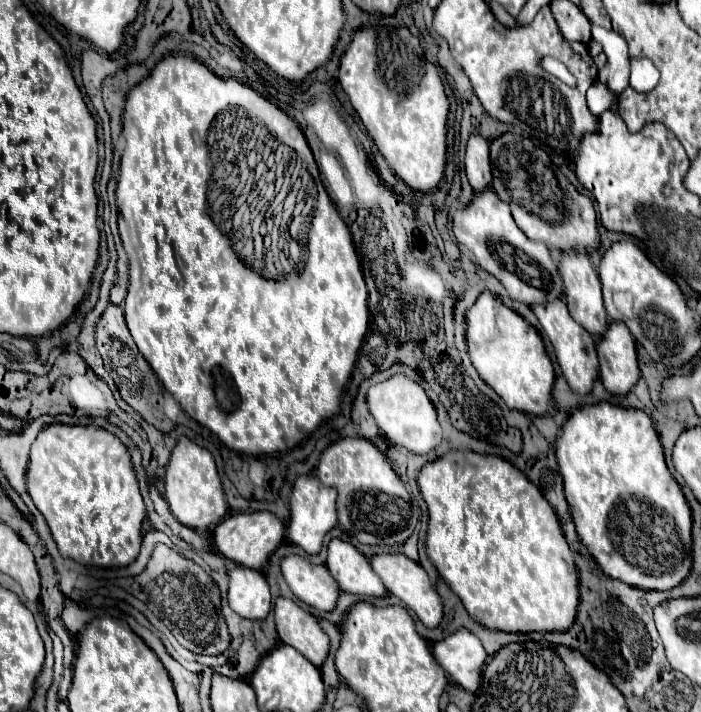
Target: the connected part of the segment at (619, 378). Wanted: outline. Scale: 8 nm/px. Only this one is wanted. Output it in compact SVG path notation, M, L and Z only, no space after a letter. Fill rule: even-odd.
M612 322L596 344L600 362L600 380L612 394L626 394L640 378L636 346L624 322Z

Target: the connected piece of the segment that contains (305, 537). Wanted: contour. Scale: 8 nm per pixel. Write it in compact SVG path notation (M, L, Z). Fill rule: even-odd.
M300 476L292 488L290 496L290 522L288 522L288 538L302 546L306 554L318 554L322 548L322 540L328 530L338 524L336 520L336 490L322 486L316 476Z

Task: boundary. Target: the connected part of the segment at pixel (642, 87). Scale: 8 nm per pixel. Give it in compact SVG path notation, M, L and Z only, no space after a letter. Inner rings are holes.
M630 58L630 86L636 90L636 92L642 92L642 94L648 94L652 92L658 82L660 82L660 72L656 70L656 66L646 60L646 58Z

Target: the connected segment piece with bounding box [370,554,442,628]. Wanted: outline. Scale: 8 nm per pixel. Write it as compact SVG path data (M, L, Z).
M374 554L370 558L370 564L372 564L374 572L380 576L380 580L384 582L386 590L390 594L394 594L396 598L400 598L410 610L414 610L424 626L436 628L440 624L440 620L442 620L442 600L440 600L438 592L434 590L434 586L430 584L428 574L424 572L424 568L418 562L410 560L404 554Z

